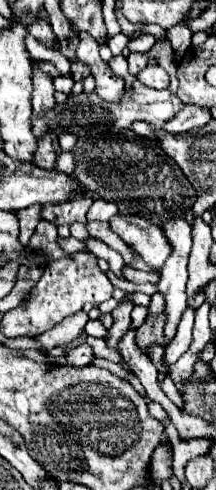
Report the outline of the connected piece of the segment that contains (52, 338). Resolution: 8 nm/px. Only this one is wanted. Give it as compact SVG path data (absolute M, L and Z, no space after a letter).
M79 312L79 314L63 320L63 322L59 322L55 328L43 332L41 336L37 336L37 342L39 342L41 350L47 352L55 346L61 346L61 348L69 346L83 332L83 326L87 324L87 320L89 320L87 312Z

